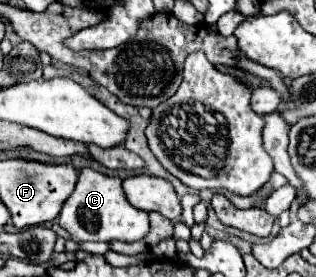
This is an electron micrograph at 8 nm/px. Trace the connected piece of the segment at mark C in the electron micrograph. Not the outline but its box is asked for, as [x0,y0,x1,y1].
[56,168,148,242]

